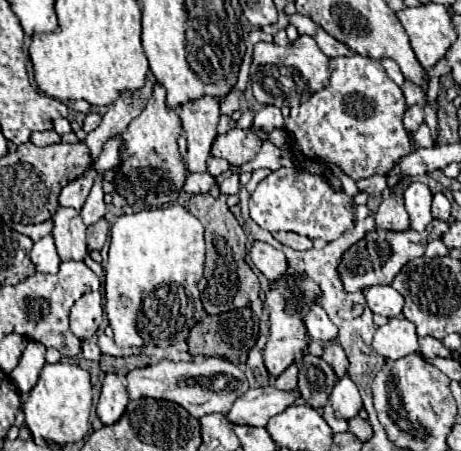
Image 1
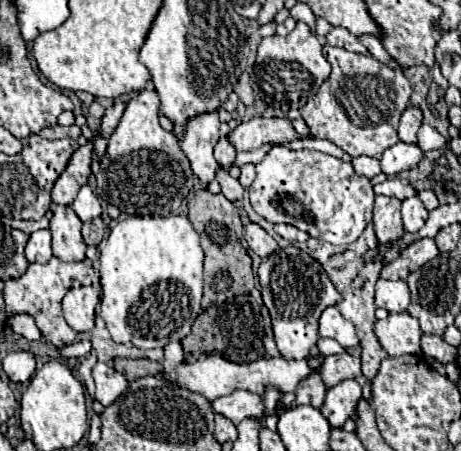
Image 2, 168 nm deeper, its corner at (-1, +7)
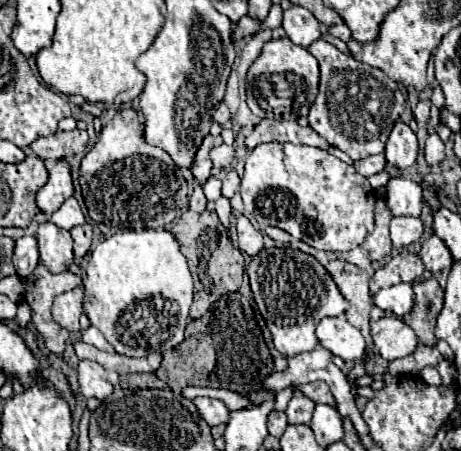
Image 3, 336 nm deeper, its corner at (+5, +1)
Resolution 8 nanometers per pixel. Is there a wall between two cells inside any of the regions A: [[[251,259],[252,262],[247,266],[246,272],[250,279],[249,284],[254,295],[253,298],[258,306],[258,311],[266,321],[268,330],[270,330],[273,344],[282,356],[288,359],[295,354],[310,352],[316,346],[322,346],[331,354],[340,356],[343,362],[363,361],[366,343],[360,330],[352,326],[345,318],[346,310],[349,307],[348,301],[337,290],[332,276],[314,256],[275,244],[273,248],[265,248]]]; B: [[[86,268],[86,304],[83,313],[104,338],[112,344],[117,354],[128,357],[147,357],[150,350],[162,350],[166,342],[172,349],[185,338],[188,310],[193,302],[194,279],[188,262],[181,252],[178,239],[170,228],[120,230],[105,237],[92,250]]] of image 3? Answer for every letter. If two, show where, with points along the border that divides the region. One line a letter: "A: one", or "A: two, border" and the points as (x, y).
A: two, border (344, 315), (324, 316), (316, 324), (314, 333), (319, 345)
B: one

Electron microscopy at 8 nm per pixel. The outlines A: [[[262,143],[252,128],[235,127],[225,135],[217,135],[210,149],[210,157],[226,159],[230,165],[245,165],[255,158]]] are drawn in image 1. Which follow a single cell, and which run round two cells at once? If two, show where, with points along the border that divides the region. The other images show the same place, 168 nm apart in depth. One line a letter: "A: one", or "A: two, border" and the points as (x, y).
A: one

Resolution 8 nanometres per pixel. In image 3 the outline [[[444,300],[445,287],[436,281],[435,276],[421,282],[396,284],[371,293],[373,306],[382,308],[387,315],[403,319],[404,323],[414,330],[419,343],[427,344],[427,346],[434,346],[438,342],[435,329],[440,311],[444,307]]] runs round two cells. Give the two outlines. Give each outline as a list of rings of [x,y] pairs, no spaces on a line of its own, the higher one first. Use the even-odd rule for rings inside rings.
[[[434,276],[412,283],[412,290],[415,294],[414,304],[404,315],[403,321],[414,330],[419,343],[434,346],[438,342],[435,329],[440,311],[444,307],[445,287]]]
[[[401,283],[371,293],[371,303],[382,308],[387,315],[403,319],[404,315],[412,309],[414,297],[412,283]]]

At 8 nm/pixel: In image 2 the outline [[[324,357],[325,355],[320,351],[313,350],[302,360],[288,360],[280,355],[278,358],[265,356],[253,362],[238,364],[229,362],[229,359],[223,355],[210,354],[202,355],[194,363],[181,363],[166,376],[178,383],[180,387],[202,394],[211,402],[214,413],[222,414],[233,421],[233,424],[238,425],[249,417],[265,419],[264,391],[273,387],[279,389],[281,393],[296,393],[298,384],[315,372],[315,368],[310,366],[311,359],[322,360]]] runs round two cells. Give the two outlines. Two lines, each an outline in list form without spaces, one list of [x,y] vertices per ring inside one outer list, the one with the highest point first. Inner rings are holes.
[[[313,350],[310,351],[309,356],[302,358],[302,360],[288,360],[280,355],[278,358],[265,356],[253,362],[238,364],[229,362],[229,359],[223,357],[223,355],[210,354],[202,355],[194,363],[181,363],[168,372],[166,376],[178,383],[180,387],[202,394],[210,402],[222,396],[229,396],[234,390],[246,390],[247,392],[263,396],[265,390],[273,387],[279,389],[281,393],[296,393],[298,384],[315,372],[315,368],[310,366],[311,359],[322,360],[324,357],[325,355],[322,355],[320,351]]]
[[[234,390],[229,396],[217,398],[211,402],[211,408],[214,413],[222,414],[235,425],[249,417],[265,419],[263,396],[246,390]]]

